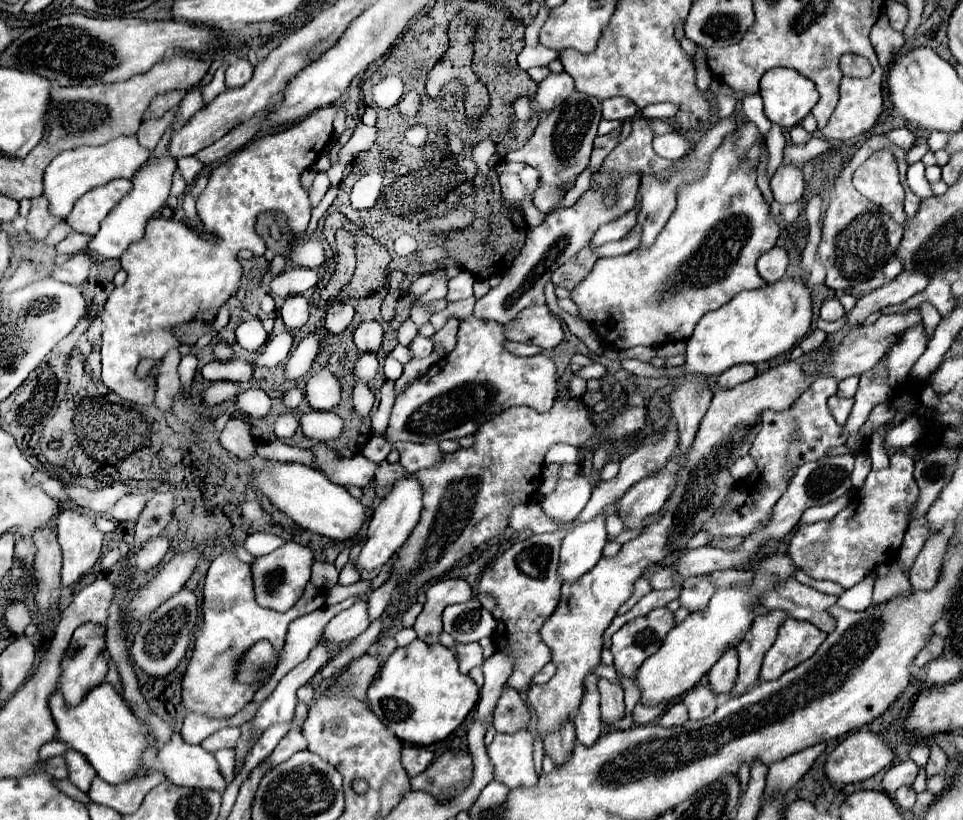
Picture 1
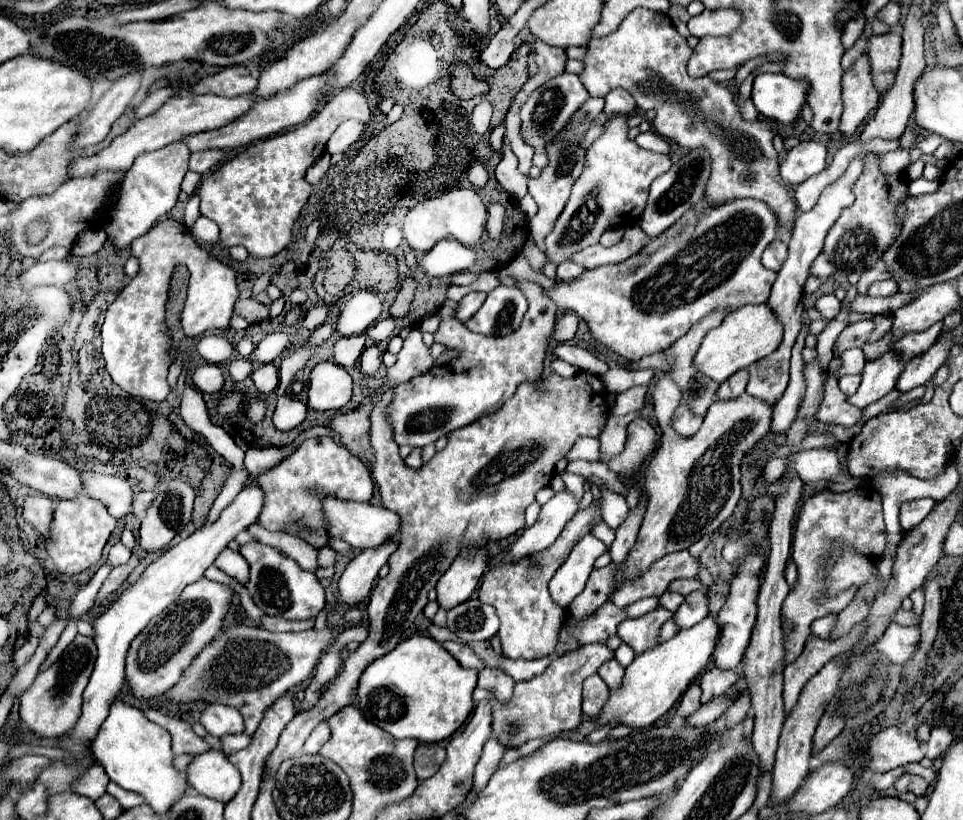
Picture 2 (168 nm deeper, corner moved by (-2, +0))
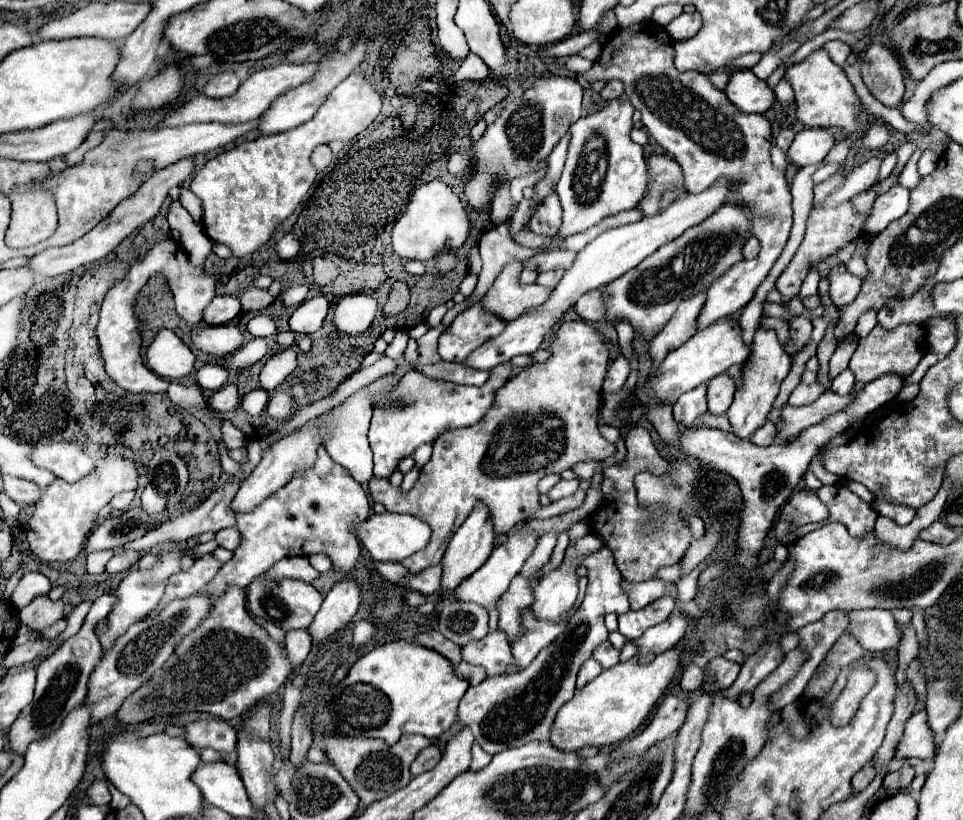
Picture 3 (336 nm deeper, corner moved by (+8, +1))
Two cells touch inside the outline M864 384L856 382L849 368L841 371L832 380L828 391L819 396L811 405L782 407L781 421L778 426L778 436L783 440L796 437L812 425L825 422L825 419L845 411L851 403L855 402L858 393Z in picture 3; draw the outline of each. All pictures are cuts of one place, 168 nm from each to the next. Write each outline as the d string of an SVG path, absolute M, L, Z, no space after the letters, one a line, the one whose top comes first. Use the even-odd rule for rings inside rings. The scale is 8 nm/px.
M849 368L841 371L837 377L832 380L829 390L836 393L836 396L844 396L851 392L856 380L854 379L853 373Z
M855 382L852 391L844 396L836 396L836 393L830 390L825 391L811 405L795 407L785 404L780 415L782 422L778 424L778 436L783 440L788 440L798 436L807 427L825 422L828 417L845 411L851 403L855 402L863 386L864 384Z

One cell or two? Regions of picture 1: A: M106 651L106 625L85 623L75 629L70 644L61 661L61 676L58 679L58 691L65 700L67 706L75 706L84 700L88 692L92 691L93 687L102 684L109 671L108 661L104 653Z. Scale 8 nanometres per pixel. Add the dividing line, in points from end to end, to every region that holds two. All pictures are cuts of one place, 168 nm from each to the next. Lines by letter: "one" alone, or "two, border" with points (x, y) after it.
A: one

